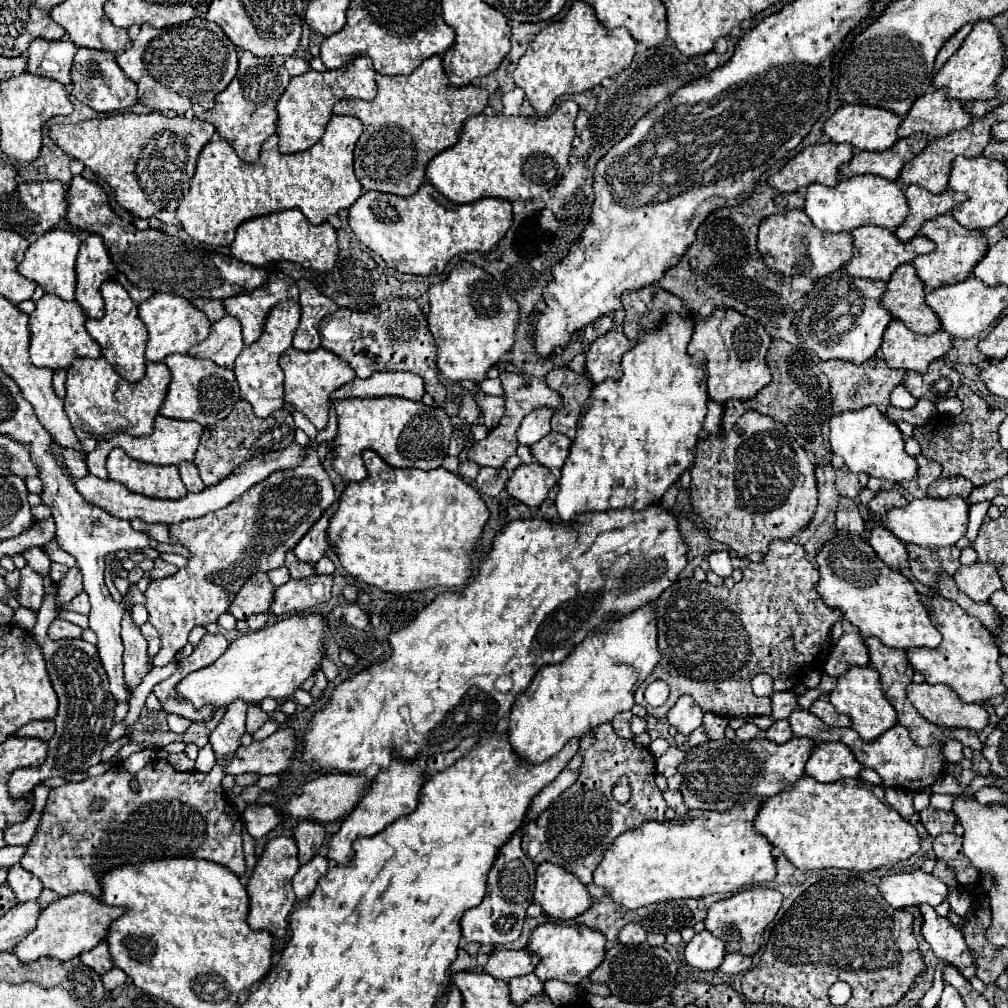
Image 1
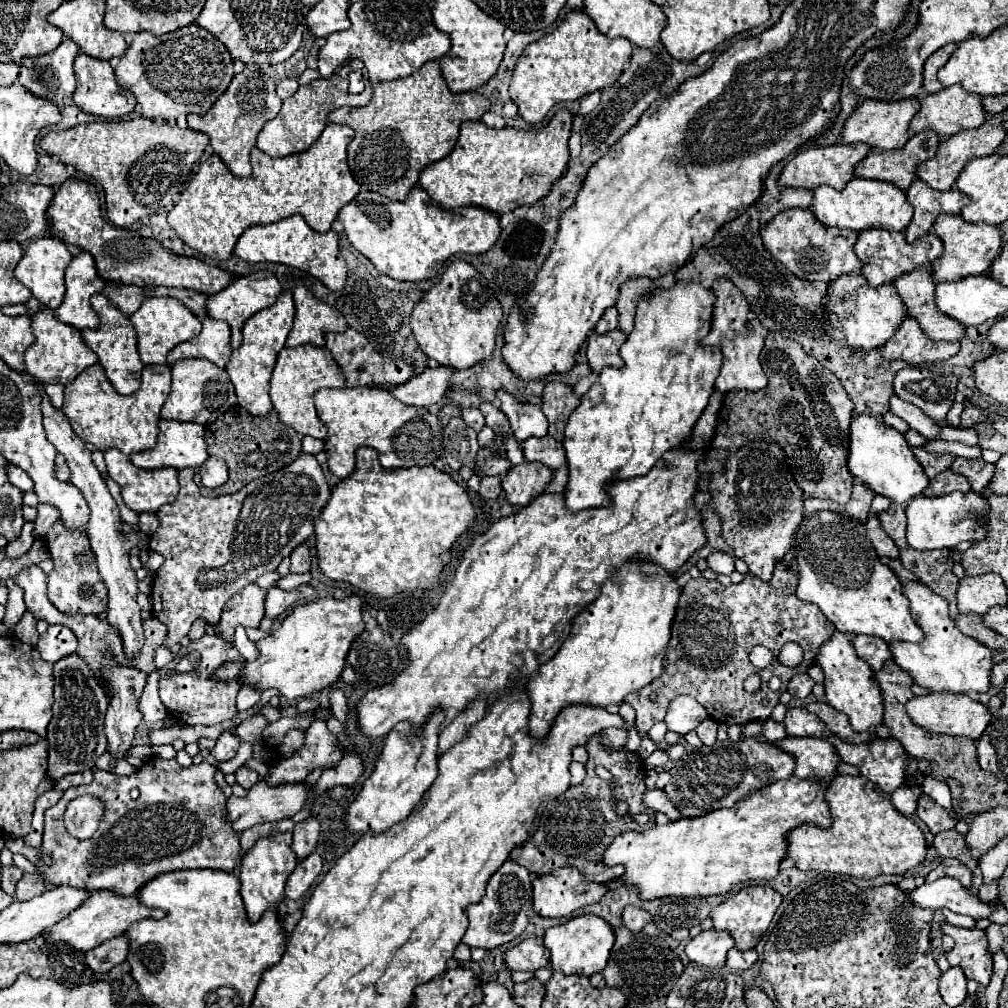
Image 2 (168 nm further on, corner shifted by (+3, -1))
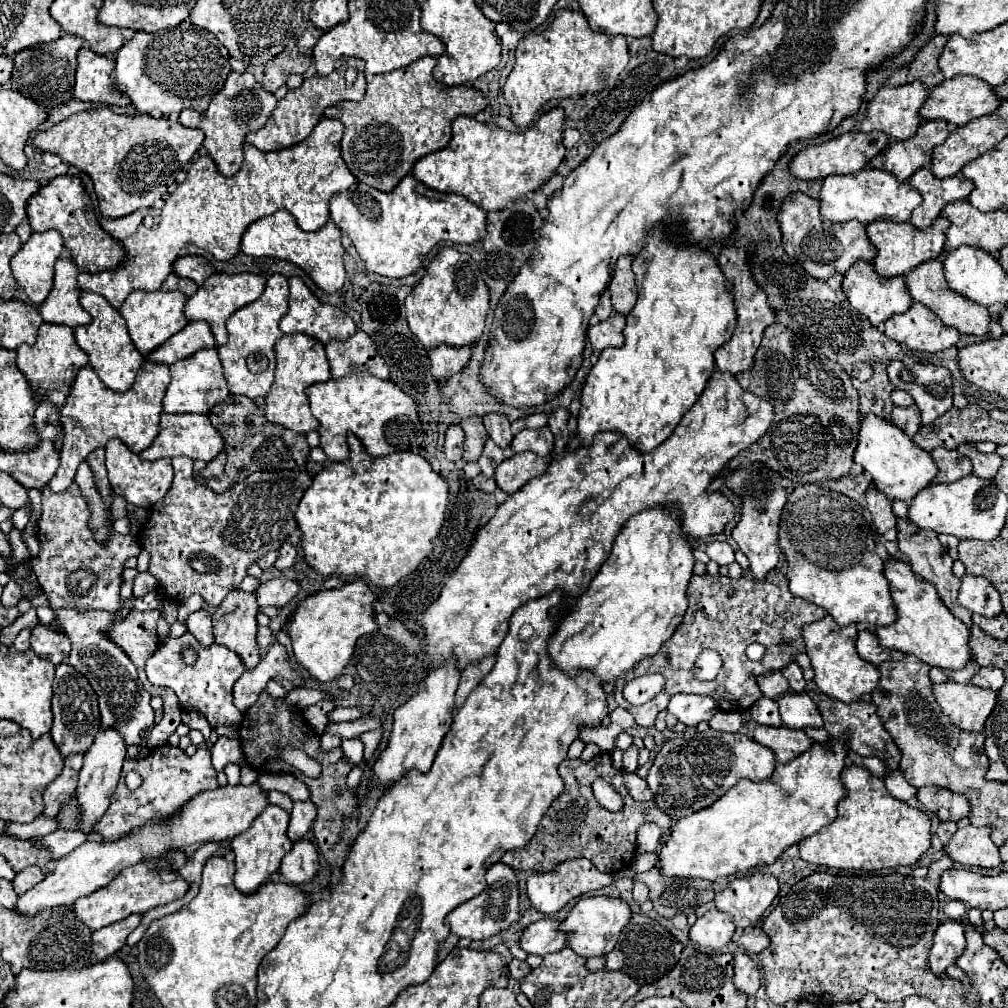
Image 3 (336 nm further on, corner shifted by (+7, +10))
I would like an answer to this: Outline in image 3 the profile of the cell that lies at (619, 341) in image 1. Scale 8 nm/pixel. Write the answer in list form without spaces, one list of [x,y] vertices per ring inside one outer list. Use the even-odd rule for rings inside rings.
[[[612,312],[606,320],[596,322],[594,326],[590,326],[588,328],[588,340],[594,346],[594,350],[600,352],[608,346],[622,346],[622,342],[624,342],[624,336],[622,336],[624,324],[626,324],[624,316],[620,312]]]

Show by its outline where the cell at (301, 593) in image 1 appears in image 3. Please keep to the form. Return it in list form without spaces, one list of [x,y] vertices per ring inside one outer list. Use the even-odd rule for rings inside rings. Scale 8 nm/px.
[[[272,578],[268,582],[262,582],[256,590],[256,598],[258,604],[264,606],[276,606],[276,608],[284,608],[296,594],[298,594],[298,584],[294,580],[288,578]]]

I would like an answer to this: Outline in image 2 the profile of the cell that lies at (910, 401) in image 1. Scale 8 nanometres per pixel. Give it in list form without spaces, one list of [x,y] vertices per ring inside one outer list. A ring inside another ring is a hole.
[[[898,395],[890,397],[890,411],[898,417],[902,417],[912,429],[922,433],[926,439],[940,439],[942,437],[942,427],[938,427],[932,419],[928,419],[918,407],[902,401]]]

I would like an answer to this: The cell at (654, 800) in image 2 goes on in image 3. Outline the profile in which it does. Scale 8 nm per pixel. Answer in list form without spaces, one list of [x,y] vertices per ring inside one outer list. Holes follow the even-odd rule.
[[[624,774],[624,784],[636,802],[648,802],[654,798],[654,796],[650,796],[650,788],[648,788],[646,780],[636,774]]]

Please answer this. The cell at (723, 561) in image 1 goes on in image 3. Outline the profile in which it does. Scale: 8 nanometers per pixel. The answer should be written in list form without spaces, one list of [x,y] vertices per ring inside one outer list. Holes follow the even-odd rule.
[[[710,542],[706,546],[706,554],[710,556],[710,560],[718,562],[720,566],[728,566],[734,562],[734,550],[728,542]]]

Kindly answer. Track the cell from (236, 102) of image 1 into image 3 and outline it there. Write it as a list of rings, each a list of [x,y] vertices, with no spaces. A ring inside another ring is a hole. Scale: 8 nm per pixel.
[[[232,72],[228,76],[222,92],[218,92],[218,96],[210,102],[210,108],[202,114],[198,114],[194,110],[182,110],[180,124],[200,128],[206,134],[202,146],[208,152],[208,156],[216,162],[218,170],[224,176],[234,176],[240,170],[242,160],[244,160],[242,148],[244,148],[246,134],[260,130],[266,124],[266,120],[270,118],[274,108],[276,108],[274,94],[264,92],[262,84],[256,82],[256,78],[250,72],[244,72],[244,74]]]

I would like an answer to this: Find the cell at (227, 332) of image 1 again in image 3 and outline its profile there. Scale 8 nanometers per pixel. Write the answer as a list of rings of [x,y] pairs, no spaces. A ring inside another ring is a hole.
[[[188,322],[182,332],[174,334],[170,340],[166,340],[166,344],[150,352],[146,360],[170,366],[204,348],[216,348],[214,336],[210,336],[210,328],[206,328],[206,324],[202,322]]]

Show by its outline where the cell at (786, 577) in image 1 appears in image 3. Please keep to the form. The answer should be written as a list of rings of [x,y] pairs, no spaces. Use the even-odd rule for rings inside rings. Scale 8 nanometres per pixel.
[[[778,570],[768,572],[764,580],[752,580],[746,576],[742,576],[740,580],[730,580],[728,576],[712,578],[712,576],[694,574],[688,584],[688,598],[690,598],[690,606],[674,636],[666,644],[662,644],[656,656],[642,658],[632,672],[620,676],[614,688],[618,706],[628,710],[638,726],[646,726],[646,728],[654,726],[656,714],[660,710],[666,710],[670,698],[678,692],[714,696],[714,700],[718,700],[718,708],[724,712],[738,712],[750,708],[758,698],[762,698],[762,692],[758,690],[754,680],[760,674],[778,672],[786,668],[786,664],[794,662],[796,654],[804,652],[802,634],[800,634],[802,624],[810,624],[826,616],[826,612],[822,612],[822,608],[818,608],[816,604],[810,604],[808,600],[790,594],[788,578]],[[752,642],[758,642],[766,648],[762,660],[758,662],[746,658],[746,646]],[[704,648],[718,650],[718,654],[724,660],[718,678],[712,682],[700,682],[692,676],[694,662]],[[650,672],[660,672],[666,678],[664,690],[642,706],[628,704],[622,696],[624,684],[634,676],[644,676]]]

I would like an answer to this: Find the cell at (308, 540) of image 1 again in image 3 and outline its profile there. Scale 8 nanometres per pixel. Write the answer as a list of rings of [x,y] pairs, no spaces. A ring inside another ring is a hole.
[[[284,542],[278,550],[278,558],[274,562],[274,568],[278,568],[278,570],[290,568],[290,566],[294,566],[294,560],[296,560],[296,548],[292,544]]]

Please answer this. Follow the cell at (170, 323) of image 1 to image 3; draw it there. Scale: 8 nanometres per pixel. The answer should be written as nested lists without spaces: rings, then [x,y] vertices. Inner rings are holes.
[[[136,290],[134,294],[130,294],[124,304],[120,306],[120,314],[126,320],[128,326],[128,334],[134,342],[134,346],[146,356],[148,352],[152,352],[154,348],[158,348],[160,344],[164,344],[172,334],[180,332],[188,320],[182,316],[184,312],[184,304],[186,304],[186,296],[182,296],[182,292],[144,292],[144,290]]]

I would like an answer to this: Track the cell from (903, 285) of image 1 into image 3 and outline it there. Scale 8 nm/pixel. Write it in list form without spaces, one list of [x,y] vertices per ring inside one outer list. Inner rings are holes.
[[[938,258],[936,260],[928,260],[928,262],[916,266],[912,272],[908,272],[904,278],[906,278],[906,284],[908,284],[908,290],[910,290],[912,300],[928,306],[930,310],[934,310],[934,314],[940,316],[946,326],[956,328],[960,334],[986,336],[990,332],[992,316],[990,316],[988,308],[986,306],[980,306],[980,304],[974,304],[972,300],[964,298],[962,294],[954,292],[948,286],[946,276],[944,276],[944,264],[942,264],[942,260],[938,260]]]

